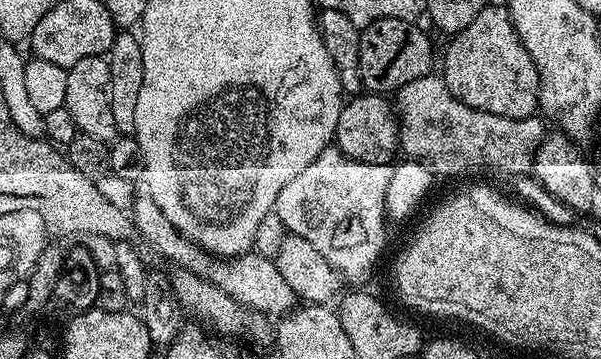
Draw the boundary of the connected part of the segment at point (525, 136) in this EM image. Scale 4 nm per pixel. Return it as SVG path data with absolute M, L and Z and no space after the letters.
M437 73L418 77L397 89L395 110L400 150L405 151L408 158L429 164L438 176L461 175L476 167L490 167L505 175L528 176L533 169L535 153L547 134L540 118L495 117L495 113L483 113L471 109L471 105L463 105Z

